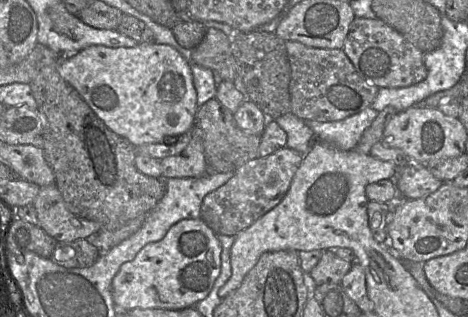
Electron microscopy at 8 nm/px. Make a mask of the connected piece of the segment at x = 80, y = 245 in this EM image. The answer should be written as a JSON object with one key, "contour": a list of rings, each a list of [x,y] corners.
{"contour":[[[78,239],[58,242],[50,259],[65,268],[87,268],[92,266],[100,255],[100,250],[89,240]]]}

